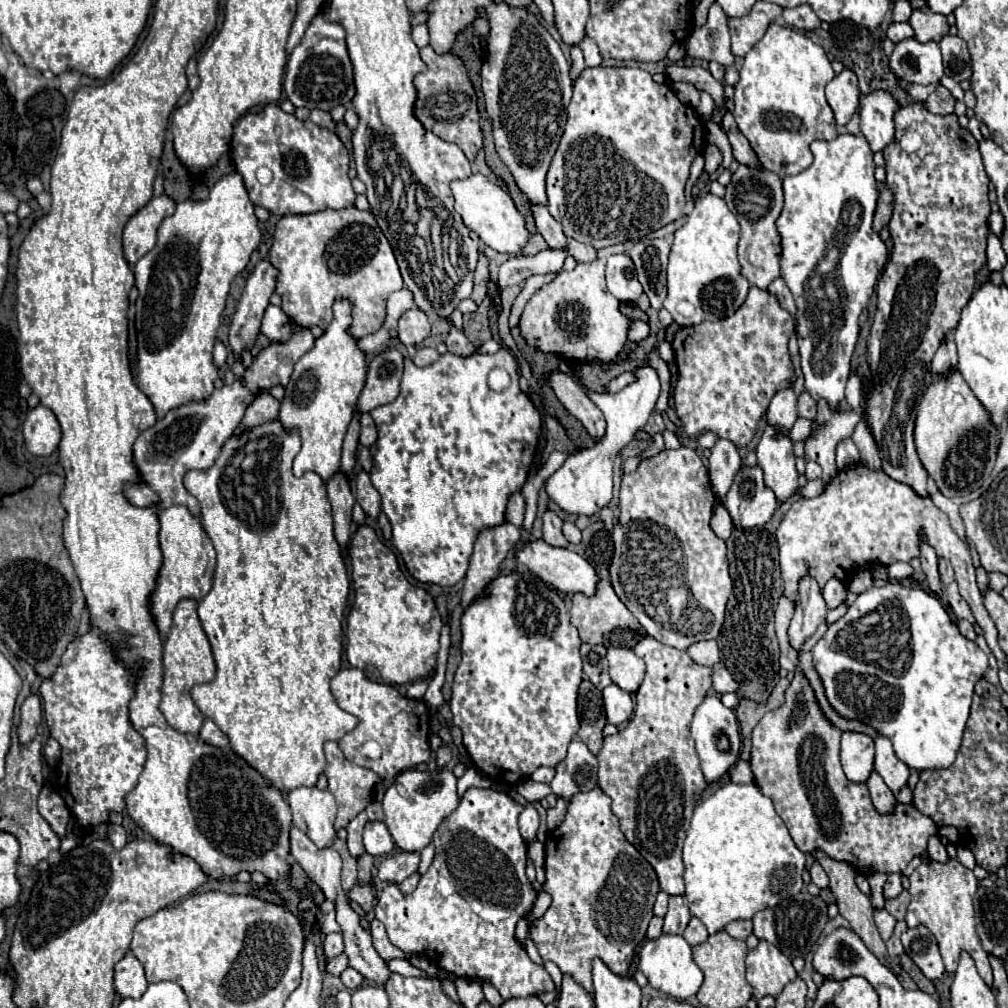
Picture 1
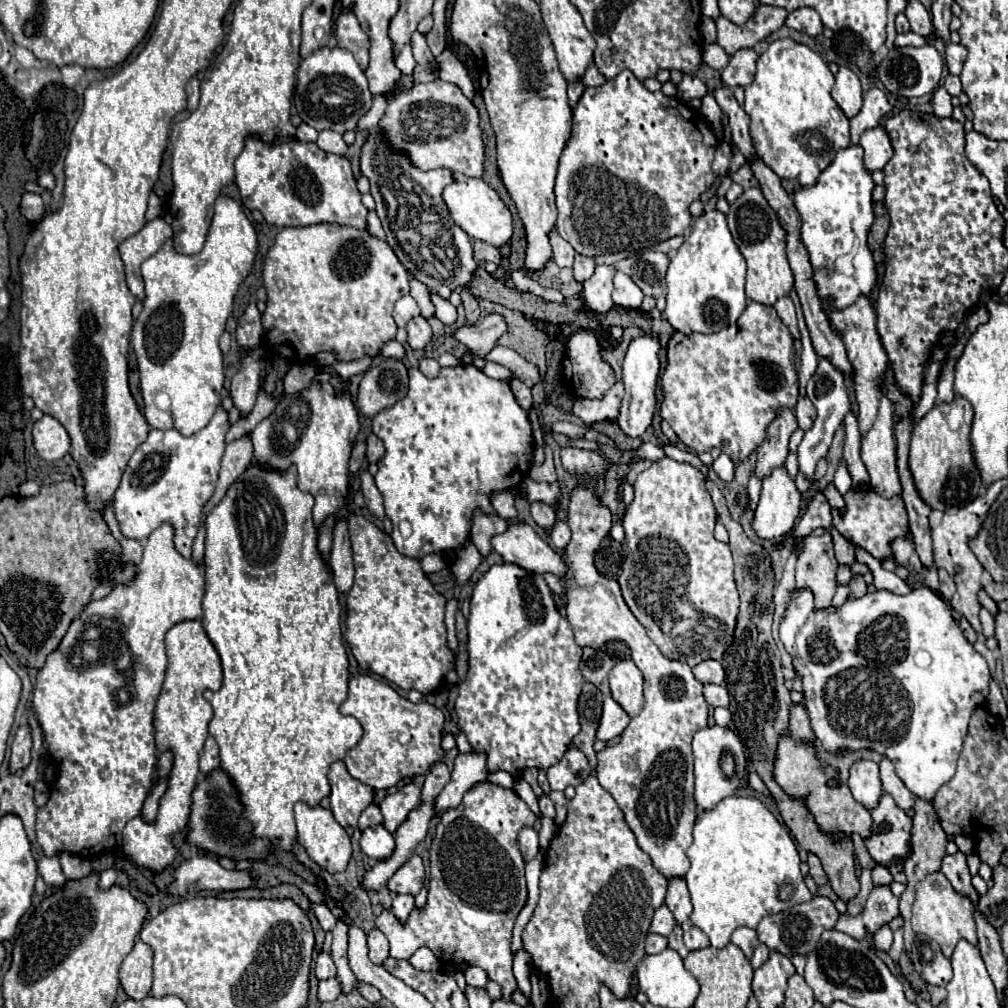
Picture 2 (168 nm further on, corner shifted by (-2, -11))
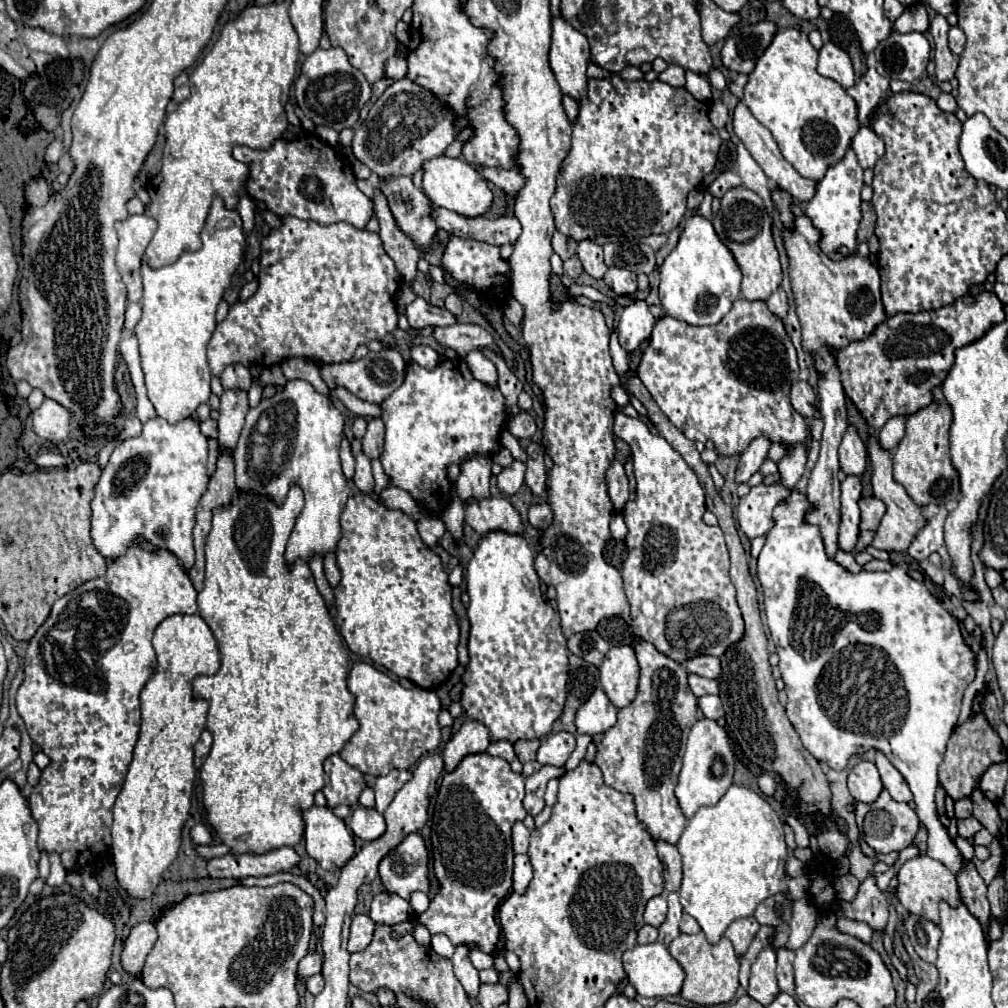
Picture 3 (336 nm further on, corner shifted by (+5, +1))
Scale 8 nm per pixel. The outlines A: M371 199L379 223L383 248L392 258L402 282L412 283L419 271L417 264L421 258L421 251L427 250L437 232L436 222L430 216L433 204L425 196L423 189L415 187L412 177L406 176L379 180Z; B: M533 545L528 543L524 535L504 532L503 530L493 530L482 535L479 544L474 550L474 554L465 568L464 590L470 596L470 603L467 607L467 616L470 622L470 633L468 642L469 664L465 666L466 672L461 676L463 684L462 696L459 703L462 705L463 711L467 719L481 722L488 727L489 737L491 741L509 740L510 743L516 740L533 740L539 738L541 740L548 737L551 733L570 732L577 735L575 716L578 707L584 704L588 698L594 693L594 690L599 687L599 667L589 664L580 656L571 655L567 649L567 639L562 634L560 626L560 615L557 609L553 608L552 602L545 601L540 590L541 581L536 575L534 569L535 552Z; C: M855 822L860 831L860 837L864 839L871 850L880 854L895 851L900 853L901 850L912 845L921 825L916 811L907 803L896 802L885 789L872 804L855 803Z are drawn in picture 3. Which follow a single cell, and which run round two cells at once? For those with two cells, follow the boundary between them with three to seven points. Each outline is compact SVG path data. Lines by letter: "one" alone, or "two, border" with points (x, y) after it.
A: two, border (378, 185), (379, 190), (387, 200), (396, 225), (412, 240), (420, 251)
B: two, border (570, 654), (563, 709), (551, 725), (551, 732)
C: one

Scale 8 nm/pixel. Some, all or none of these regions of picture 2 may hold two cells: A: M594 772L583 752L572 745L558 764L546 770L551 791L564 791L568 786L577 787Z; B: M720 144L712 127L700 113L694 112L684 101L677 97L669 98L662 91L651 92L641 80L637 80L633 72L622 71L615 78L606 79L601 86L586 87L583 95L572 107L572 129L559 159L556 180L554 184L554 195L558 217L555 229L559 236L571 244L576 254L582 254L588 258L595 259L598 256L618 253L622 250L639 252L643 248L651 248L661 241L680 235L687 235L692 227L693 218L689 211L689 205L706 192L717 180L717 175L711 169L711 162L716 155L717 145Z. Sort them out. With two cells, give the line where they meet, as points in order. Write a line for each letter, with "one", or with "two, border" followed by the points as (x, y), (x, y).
A: one
B: one

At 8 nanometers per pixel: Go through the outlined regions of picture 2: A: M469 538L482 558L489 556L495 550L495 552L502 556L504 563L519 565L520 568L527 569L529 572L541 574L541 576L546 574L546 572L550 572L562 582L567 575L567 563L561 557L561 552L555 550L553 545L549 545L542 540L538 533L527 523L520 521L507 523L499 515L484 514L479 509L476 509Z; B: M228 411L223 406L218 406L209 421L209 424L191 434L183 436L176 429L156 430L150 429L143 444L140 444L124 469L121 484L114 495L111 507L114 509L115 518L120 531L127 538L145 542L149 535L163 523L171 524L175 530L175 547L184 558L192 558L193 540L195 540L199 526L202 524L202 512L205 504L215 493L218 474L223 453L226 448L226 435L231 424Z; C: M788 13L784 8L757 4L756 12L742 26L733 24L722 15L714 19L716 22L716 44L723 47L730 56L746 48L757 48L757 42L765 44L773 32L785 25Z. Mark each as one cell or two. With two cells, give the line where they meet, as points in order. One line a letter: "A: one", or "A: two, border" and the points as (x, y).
A: two, border (509, 523), (503, 532), (497, 533), (490, 539), (491, 546), (494, 549)
B: one
C: one

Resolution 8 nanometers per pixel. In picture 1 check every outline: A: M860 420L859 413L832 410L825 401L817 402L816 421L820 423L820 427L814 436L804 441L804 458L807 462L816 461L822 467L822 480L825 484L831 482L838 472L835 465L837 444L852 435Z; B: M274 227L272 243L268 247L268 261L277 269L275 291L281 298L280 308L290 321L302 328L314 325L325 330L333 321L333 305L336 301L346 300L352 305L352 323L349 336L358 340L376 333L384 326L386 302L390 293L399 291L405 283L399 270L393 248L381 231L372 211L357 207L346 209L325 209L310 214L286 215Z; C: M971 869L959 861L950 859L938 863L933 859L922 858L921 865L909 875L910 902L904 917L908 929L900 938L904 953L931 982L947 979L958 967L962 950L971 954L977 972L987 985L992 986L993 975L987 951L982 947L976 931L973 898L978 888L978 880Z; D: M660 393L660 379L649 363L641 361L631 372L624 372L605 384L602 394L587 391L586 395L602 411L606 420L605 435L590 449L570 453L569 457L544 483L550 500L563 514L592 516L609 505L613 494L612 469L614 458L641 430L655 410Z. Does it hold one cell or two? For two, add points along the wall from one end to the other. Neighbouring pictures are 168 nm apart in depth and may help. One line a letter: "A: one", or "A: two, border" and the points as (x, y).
A: one
B: one
C: two, border (908, 928), (922, 924), (934, 936), (947, 975)
D: two, border (631, 372), (633, 379), (617, 392), (603, 393)

